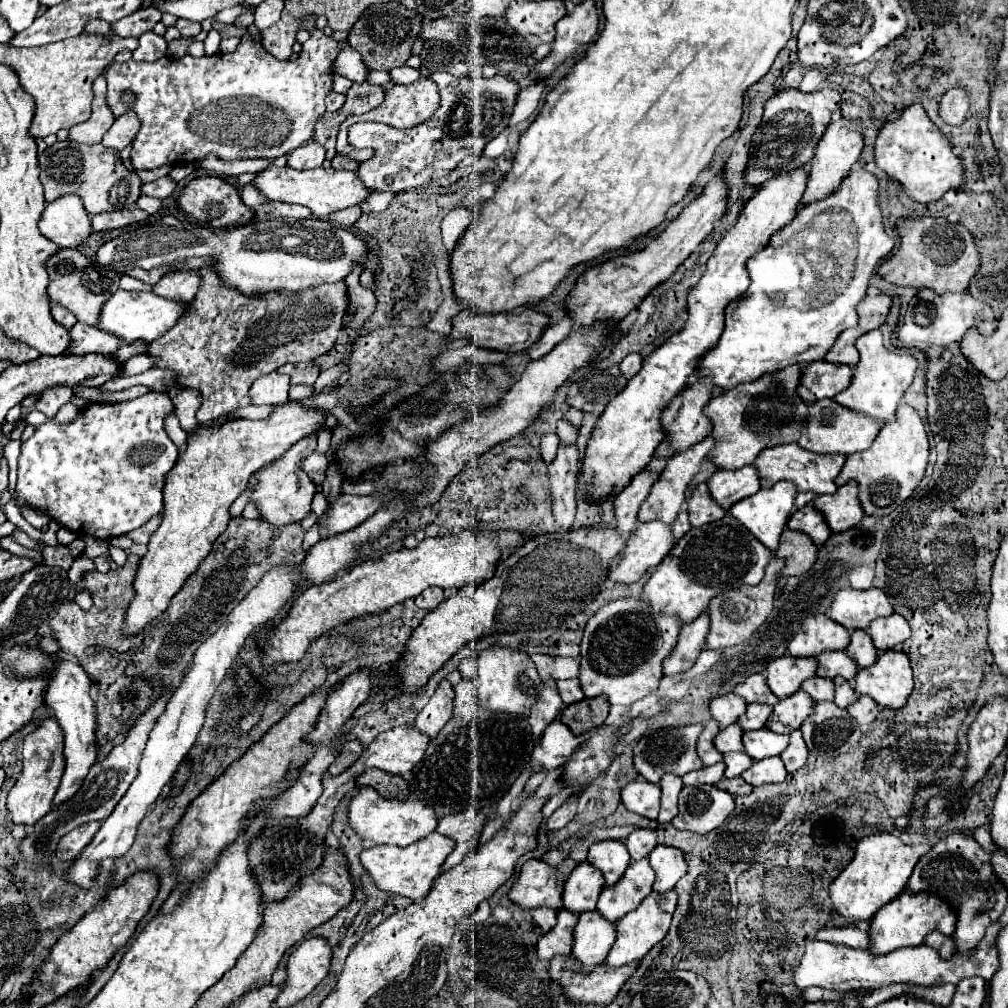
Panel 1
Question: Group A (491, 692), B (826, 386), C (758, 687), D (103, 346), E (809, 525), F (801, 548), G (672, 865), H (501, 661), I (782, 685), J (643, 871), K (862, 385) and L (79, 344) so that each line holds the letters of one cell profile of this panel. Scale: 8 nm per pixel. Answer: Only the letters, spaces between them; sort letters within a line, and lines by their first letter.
A H
B
C
D L
E
F
G
I
J
K

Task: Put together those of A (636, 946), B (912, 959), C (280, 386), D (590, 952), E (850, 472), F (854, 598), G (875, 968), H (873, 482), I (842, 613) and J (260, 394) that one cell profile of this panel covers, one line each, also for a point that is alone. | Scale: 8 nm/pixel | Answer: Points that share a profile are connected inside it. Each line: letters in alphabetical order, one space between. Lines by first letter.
A
B G
C J
D
E H
F I

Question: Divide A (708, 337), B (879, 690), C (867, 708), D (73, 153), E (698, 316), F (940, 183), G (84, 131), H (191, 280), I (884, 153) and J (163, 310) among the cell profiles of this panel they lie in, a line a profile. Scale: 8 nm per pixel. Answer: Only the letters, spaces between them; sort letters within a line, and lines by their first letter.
A E
B
C
D
F I
G
H
J

